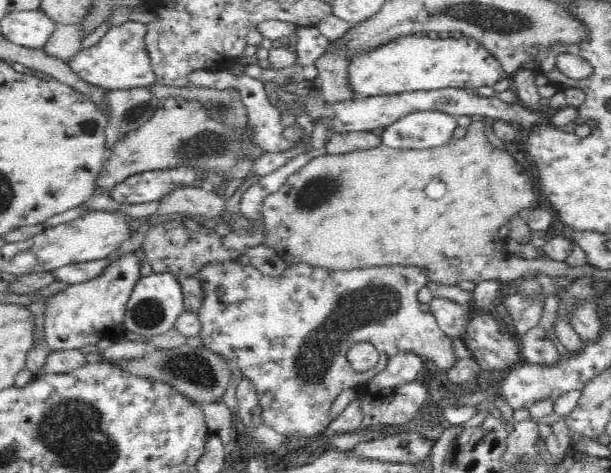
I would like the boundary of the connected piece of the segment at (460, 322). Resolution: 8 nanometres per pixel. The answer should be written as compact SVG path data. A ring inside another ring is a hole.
M432 298L430 315L435 318L443 334L462 337L467 332L466 324L471 315L465 305L457 304L447 298Z

